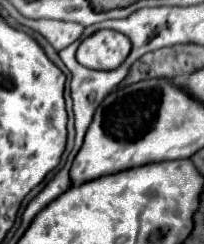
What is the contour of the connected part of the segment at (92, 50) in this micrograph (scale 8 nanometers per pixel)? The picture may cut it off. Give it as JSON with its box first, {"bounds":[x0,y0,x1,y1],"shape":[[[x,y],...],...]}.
{"bounds":[77,30,131,70],"shape":[[[99,30],[85,38],[77,50],[77,60],[91,70],[119,68],[131,52],[131,42],[115,30]]]}

